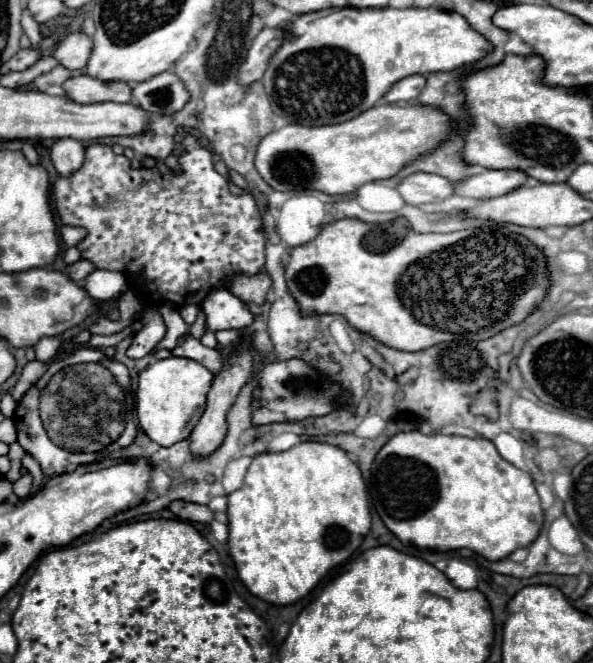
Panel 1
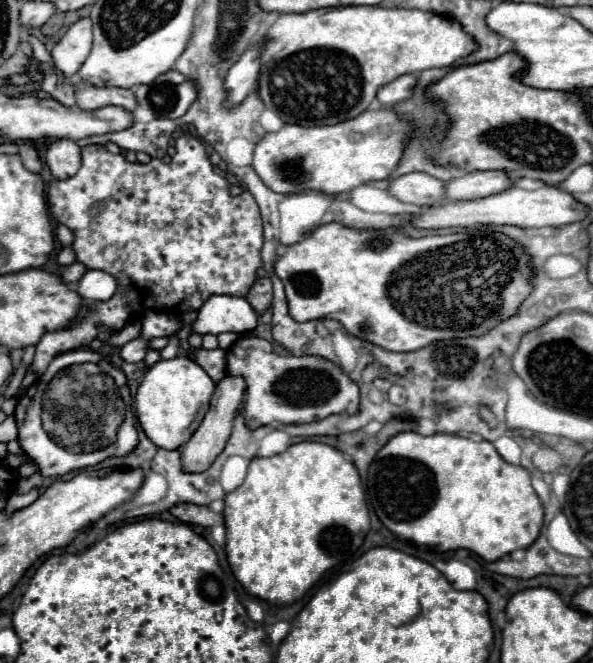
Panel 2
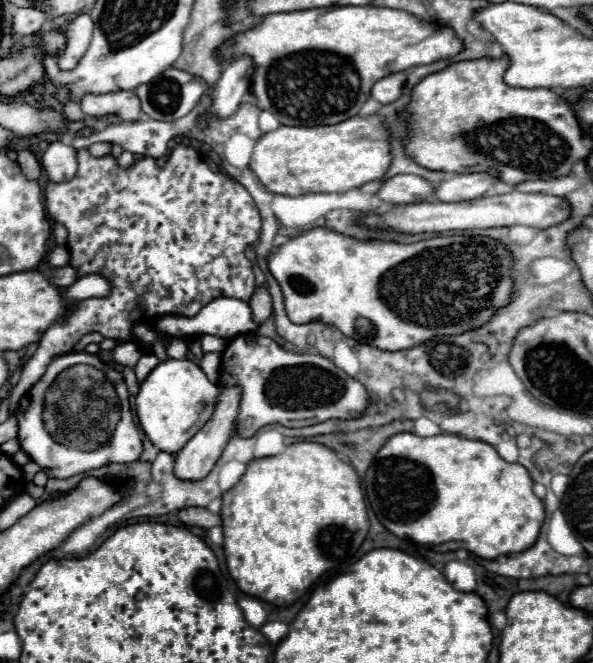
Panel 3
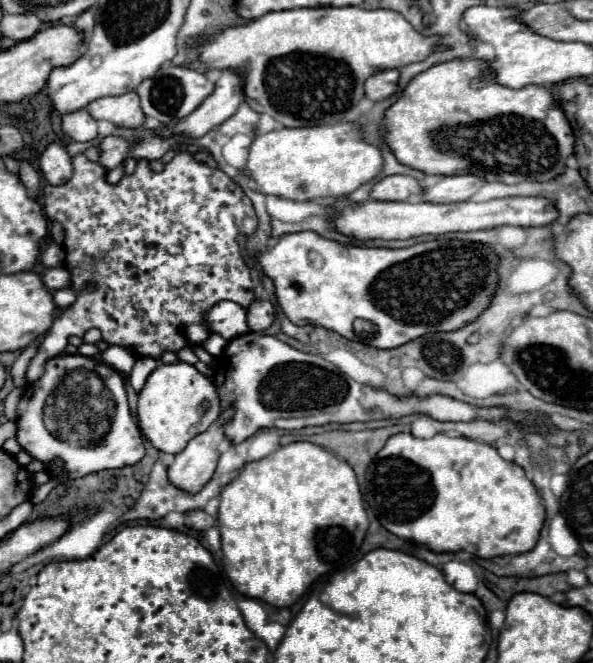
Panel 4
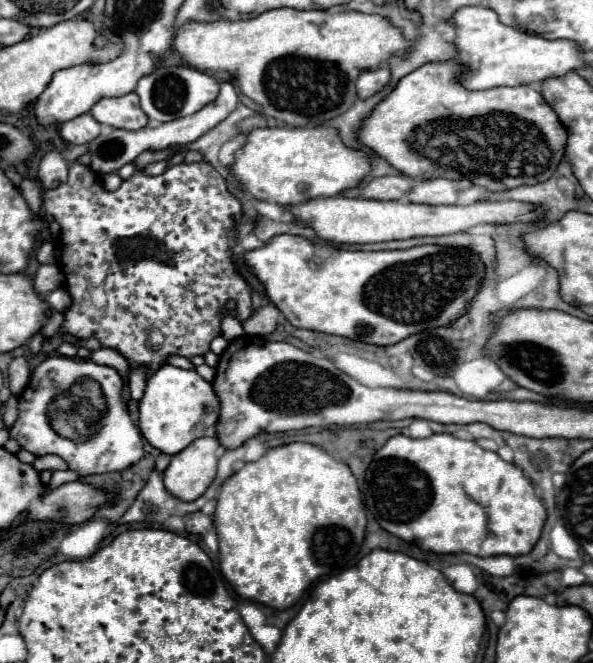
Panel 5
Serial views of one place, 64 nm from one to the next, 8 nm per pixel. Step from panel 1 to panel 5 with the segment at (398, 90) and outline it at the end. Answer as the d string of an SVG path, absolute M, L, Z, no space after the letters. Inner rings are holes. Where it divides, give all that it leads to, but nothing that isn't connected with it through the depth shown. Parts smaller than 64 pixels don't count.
M376 68L376 70L366 70L358 76L356 80L356 92L358 98L370 98L374 96L378 90L384 88L384 84L390 80L390 72L388 68Z

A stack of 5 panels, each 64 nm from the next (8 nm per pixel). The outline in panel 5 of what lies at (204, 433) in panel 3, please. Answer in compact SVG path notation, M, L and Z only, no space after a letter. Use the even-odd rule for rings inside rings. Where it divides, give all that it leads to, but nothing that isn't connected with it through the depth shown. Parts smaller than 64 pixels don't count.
M204 436L176 454L164 472L166 490L182 502L200 498L216 476L218 446L216 436Z

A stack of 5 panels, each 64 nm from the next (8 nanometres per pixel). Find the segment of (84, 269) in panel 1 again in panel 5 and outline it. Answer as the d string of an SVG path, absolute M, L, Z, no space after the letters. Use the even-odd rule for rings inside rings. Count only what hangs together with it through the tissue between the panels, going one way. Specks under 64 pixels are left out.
M40 264L34 274L34 290L38 294L48 294L64 284L64 274L58 264Z

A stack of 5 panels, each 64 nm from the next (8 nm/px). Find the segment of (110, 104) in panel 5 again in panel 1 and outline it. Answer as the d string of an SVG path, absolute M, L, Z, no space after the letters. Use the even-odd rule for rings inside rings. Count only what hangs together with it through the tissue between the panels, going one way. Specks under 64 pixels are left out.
M80 74L80 76L68 78L62 86L64 86L68 98L72 98L78 104L98 104L98 102L128 104L128 102L132 102L130 86L120 84L120 82L104 84L102 80L94 80L90 76Z

